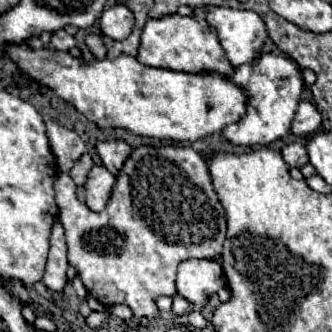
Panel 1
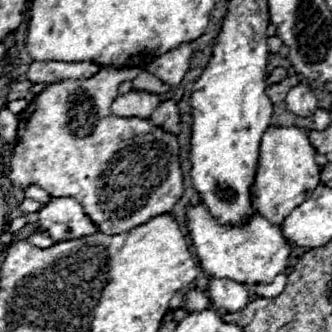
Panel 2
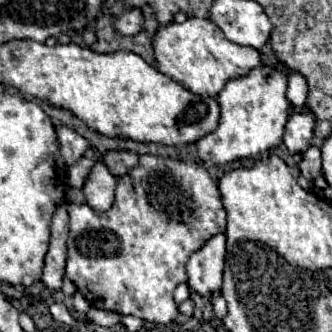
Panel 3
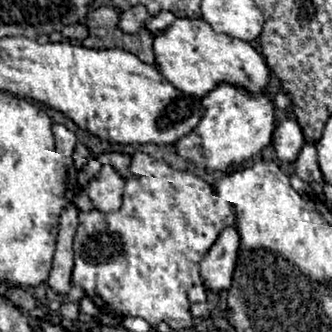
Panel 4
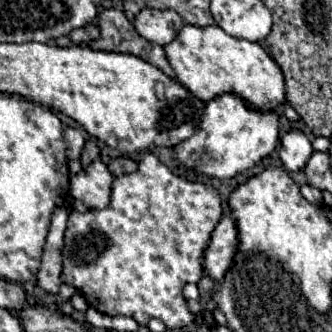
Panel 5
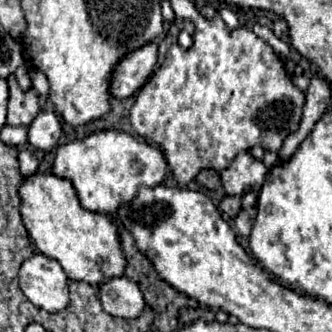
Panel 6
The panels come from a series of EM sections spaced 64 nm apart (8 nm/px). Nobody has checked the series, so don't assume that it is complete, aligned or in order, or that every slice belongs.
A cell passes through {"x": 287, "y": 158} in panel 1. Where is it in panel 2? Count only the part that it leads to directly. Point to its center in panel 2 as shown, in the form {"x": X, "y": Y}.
{"x": 195, "y": 301}

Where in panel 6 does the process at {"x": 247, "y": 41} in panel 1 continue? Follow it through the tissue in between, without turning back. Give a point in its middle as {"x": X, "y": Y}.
{"x": 43, "y": 279}

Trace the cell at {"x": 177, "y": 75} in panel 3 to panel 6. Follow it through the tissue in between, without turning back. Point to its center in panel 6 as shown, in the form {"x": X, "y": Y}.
{"x": 86, "y": 243}

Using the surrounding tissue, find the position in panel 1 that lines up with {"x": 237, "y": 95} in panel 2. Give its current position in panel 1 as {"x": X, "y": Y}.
{"x": 107, "y": 85}

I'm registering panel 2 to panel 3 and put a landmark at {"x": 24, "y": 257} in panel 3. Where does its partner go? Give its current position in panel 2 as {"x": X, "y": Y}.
{"x": 54, "y": 40}

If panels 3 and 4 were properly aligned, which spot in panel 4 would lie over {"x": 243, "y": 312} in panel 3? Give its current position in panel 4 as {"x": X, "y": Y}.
{"x": 252, "y": 315}

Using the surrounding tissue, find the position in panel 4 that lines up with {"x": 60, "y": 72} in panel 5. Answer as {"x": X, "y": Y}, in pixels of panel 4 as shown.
{"x": 51, "y": 69}

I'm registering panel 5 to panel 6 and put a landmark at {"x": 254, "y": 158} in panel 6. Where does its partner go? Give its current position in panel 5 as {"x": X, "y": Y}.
{"x": 86, "y": 204}

